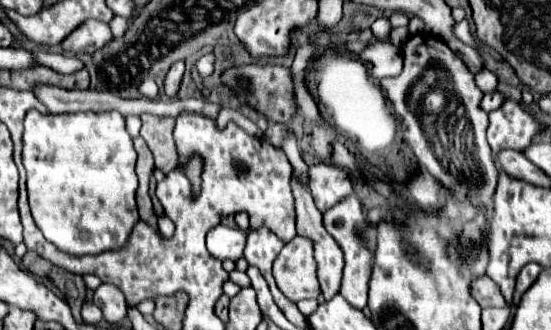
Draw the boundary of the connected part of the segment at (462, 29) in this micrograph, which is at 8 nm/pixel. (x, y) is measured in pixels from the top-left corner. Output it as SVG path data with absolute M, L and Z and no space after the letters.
M465 18L454 26L454 35L458 37L465 44L479 49L480 47L475 43L470 33L470 26L468 20Z

